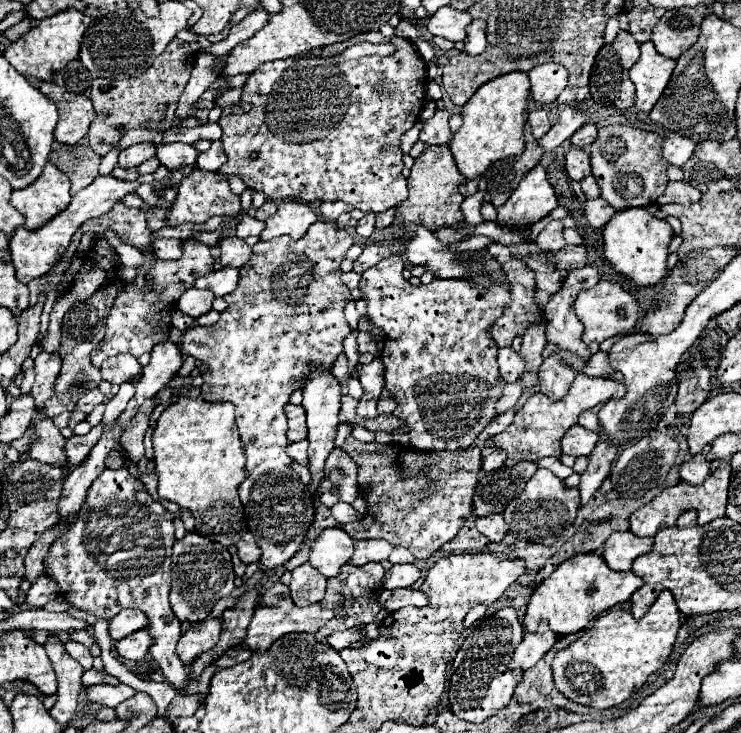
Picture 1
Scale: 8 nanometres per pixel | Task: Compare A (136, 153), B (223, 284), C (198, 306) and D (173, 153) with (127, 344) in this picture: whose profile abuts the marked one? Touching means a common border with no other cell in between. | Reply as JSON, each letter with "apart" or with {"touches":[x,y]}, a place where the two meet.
{"A":"apart","B":{"touches":[200,277]},"C":{"touches":[181,295]},"D":"apart"}

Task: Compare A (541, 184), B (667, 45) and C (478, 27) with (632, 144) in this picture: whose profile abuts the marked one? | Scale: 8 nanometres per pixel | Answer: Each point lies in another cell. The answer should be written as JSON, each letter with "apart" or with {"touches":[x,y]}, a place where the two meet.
{"A":"apart","B":"apart","C":"apart"}

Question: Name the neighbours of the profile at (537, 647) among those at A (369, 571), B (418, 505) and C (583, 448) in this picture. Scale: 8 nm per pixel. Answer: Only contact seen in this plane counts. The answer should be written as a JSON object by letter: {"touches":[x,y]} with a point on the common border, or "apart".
{"A":"apart","B":"apart","C":"apart"}

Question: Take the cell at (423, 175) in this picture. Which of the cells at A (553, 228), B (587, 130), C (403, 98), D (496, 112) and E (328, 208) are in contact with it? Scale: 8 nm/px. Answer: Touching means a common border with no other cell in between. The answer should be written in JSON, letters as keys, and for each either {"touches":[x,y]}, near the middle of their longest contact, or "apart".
{"A":"apart","B":"apart","C":{"touches":[407,194]},"D":{"touches":[455,162]},"E":"apart"}

